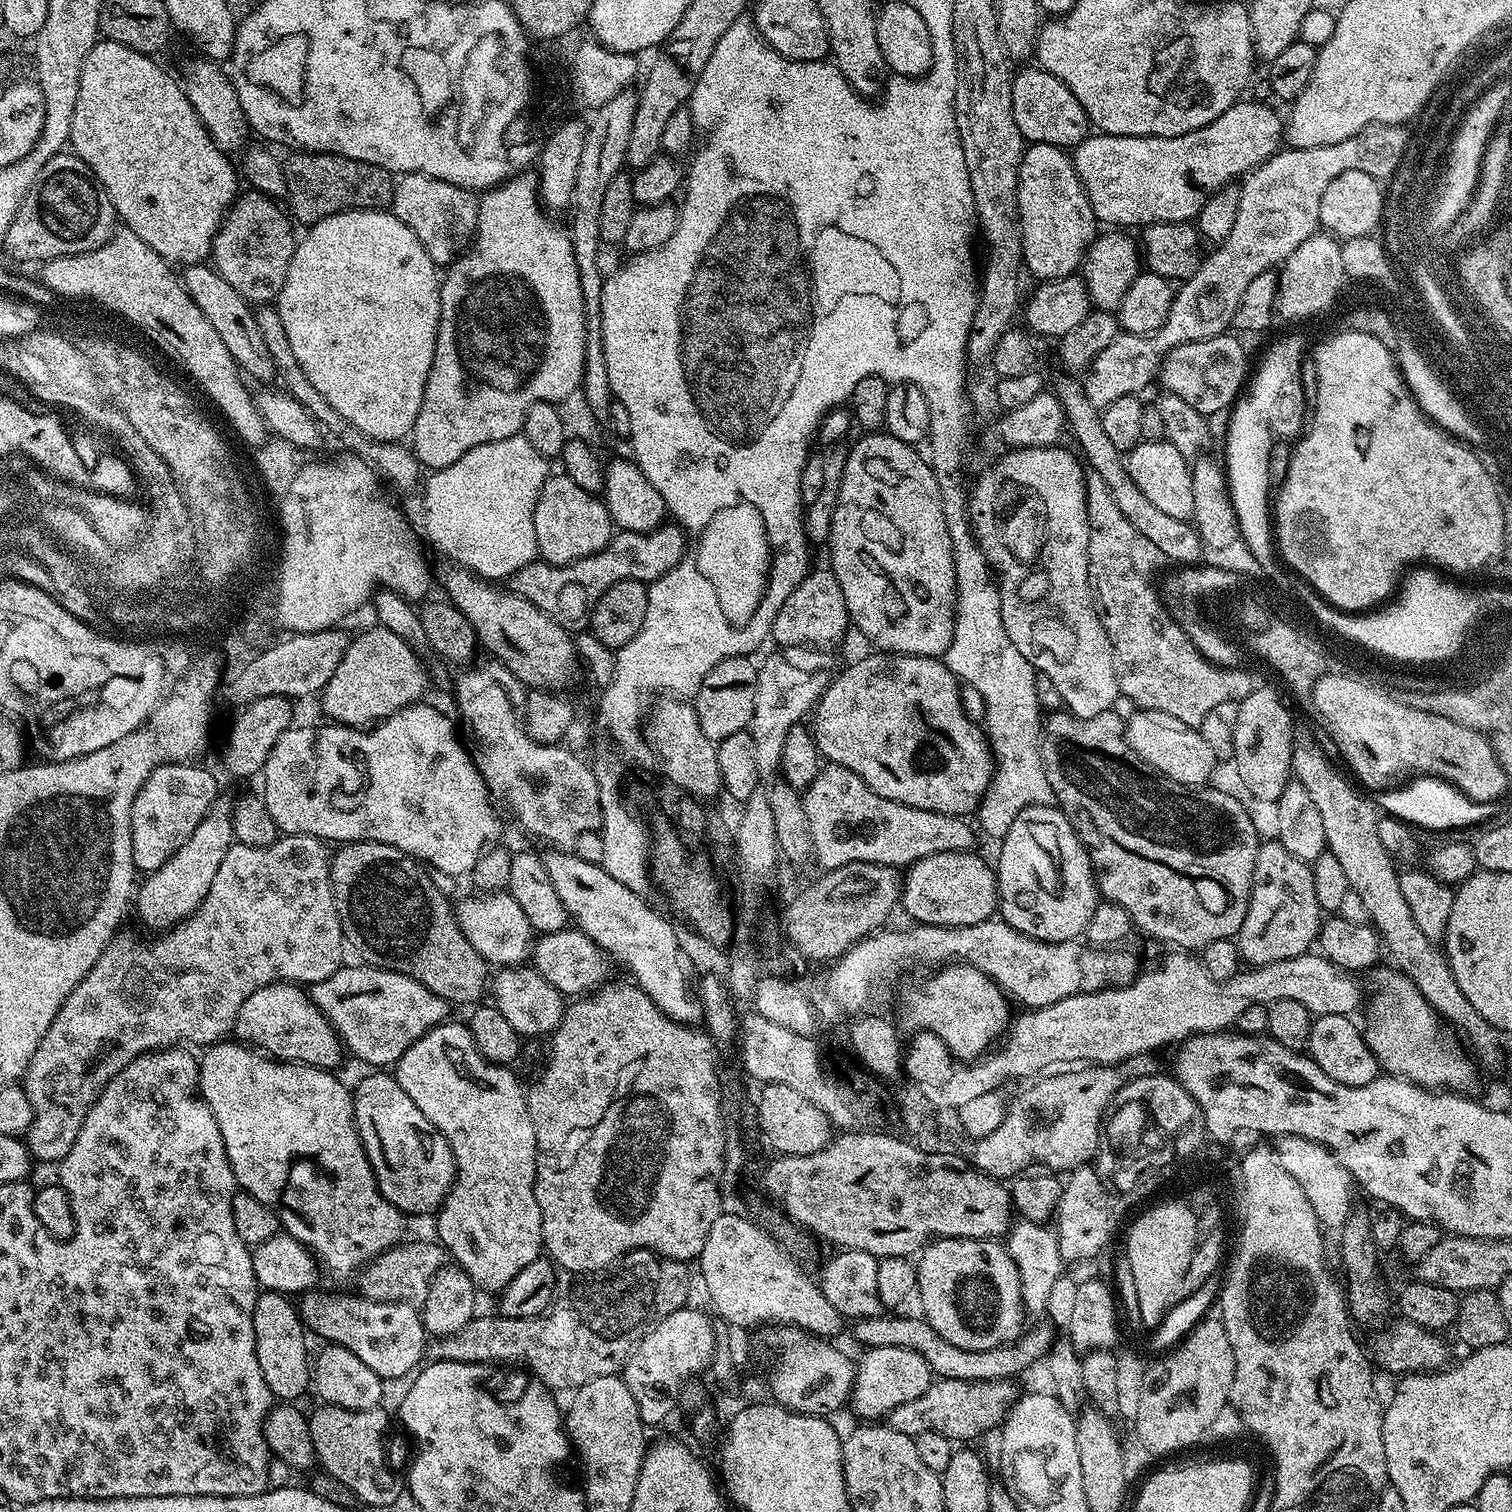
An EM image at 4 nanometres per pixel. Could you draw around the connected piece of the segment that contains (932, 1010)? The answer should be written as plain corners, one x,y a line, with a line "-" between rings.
940,970
929,975
932,977
917,992
909,994
904,1004
904,1016
912,1030
933,1032
942,1038
956,1059
971,1062
983,1056
998,1038
1003,1037
1010,1023
1010,1001
989,976
975,970
948,971
952,970

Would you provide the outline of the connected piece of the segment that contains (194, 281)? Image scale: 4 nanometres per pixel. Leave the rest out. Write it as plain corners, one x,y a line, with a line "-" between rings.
204,262
187,265
182,272
182,283
190,298
194,298
198,310
202,310
210,326
214,326
218,338
222,338
226,350
230,350
230,358
234,358
241,373
249,381
275,381
277,374
274,358
270,358
270,349
266,347
266,341
262,338
262,330
258,330
253,305
245,300
242,294
238,294
234,286
230,286
230,282
226,282
226,278
222,278
222,274
216,271
215,267

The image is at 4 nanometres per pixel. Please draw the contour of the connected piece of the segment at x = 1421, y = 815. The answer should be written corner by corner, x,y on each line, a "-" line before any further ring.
1415,777
1393,789
1381,791
1376,798
1377,807
1393,819
1422,826
1428,830
1452,830
1478,824
1496,812
1494,802
1478,803
1462,794
1454,785
1440,777

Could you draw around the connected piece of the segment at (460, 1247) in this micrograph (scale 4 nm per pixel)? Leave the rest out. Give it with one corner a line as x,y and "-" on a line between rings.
452,1023
439,1024
436,1028
431,1028
422,1038
418,1038
418,1042
414,1042
414,1046
410,1046
410,1050
406,1050
406,1054
402,1054
402,1058
396,1061
394,1075
398,1086
402,1086
402,1090
406,1090
406,1094
410,1094
410,1102
414,1102
414,1106
418,1106
418,1110
422,1110
422,1114
426,1114
428,1121
444,1135
452,1151
452,1157
456,1160
456,1179
453,1180
452,1189
448,1191
448,1196
444,1199
444,1203
440,1205
438,1215
435,1217
435,1219
437,1218
436,1232
440,1235
437,1236
439,1243
444,1245
449,1257
455,1261
460,1271
465,1272
470,1277
477,1289
484,1291
485,1288
488,1292
499,1294
512,1281
514,1274
518,1274
518,1270
530,1266
530,1262
541,1259
544,1247
542,1214
538,1210
538,1202
536,1201
534,1122
530,1122
530,1110
528,1109
525,1085
520,1085
519,1078
512,1073
513,1069
503,1064
492,1064
481,1054
474,1042
474,1038
470,1034
467,1023

